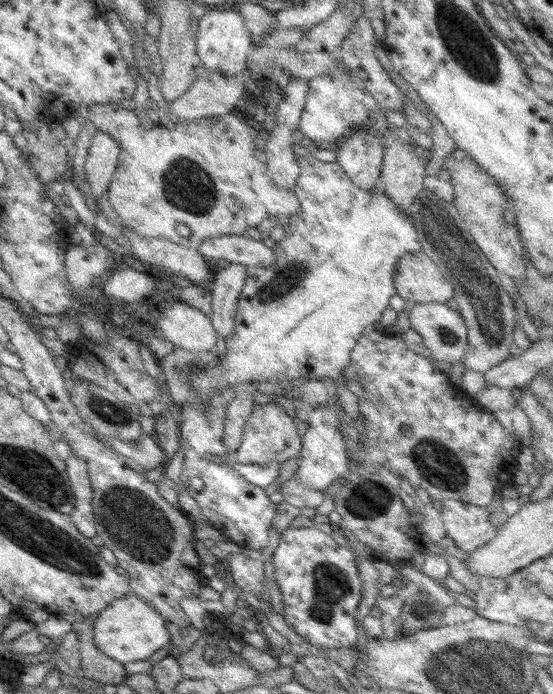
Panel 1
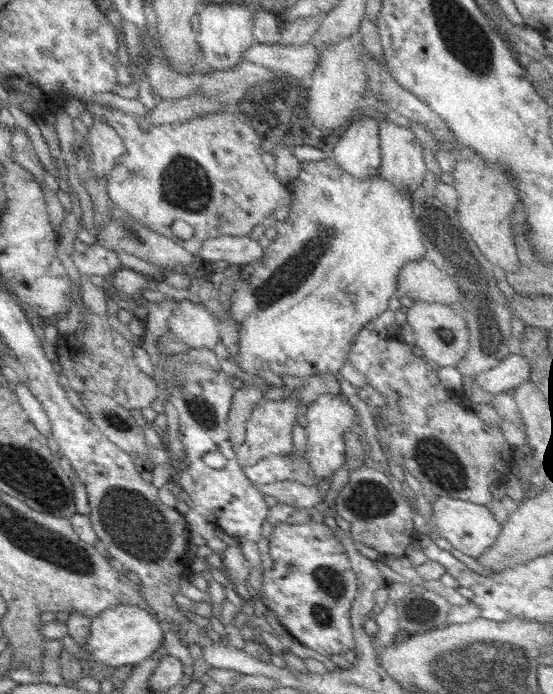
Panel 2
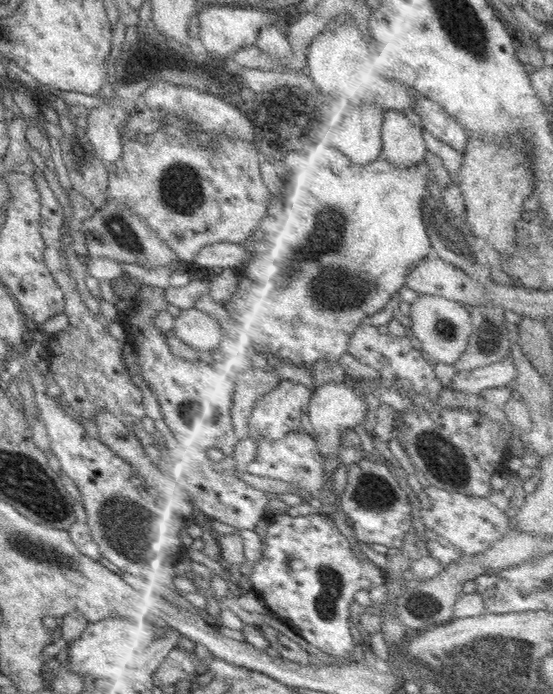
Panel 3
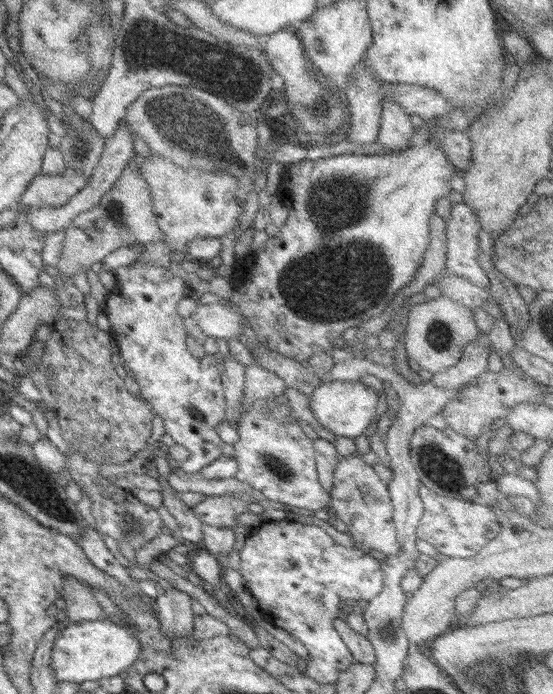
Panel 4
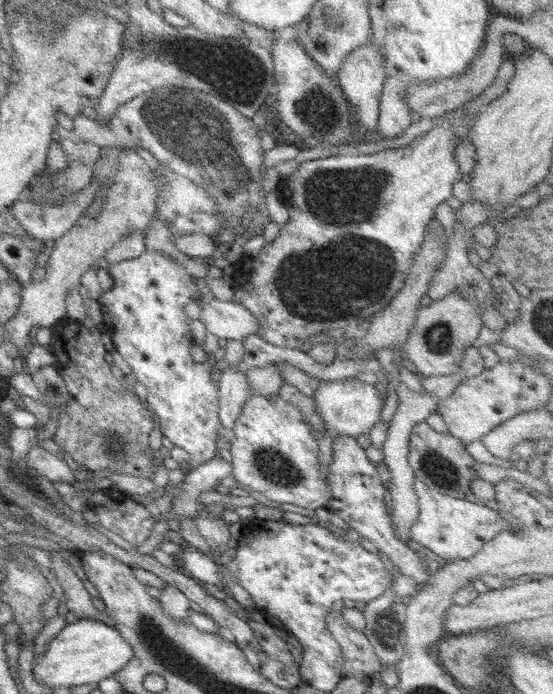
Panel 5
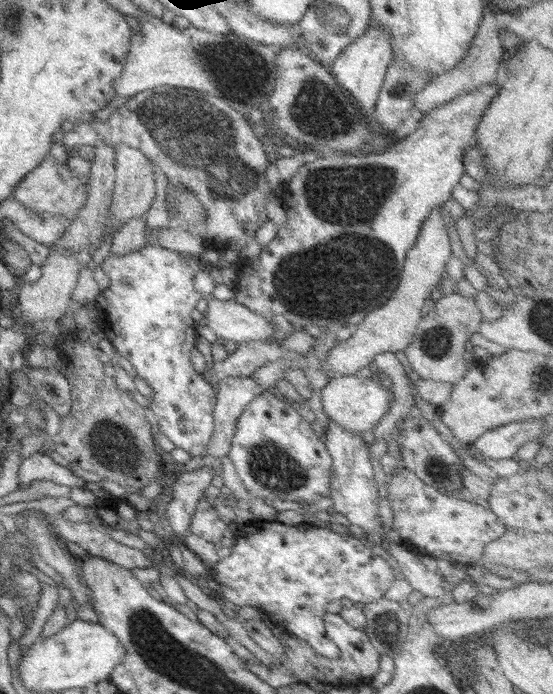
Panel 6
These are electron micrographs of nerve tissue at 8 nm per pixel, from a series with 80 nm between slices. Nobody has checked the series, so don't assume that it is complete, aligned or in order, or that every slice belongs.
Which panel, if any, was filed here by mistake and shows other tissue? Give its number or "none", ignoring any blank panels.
none

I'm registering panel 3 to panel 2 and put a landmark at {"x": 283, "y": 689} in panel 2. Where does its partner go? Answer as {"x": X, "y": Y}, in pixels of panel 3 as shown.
{"x": 286, "y": 683}

